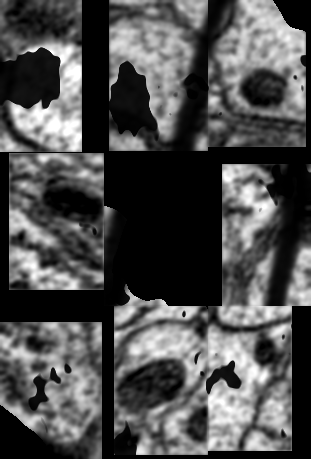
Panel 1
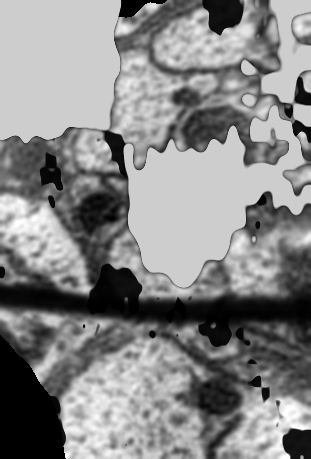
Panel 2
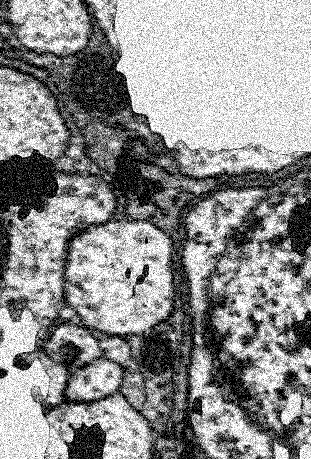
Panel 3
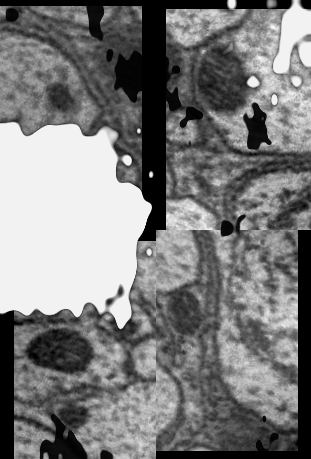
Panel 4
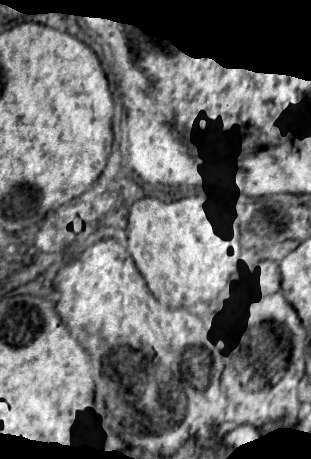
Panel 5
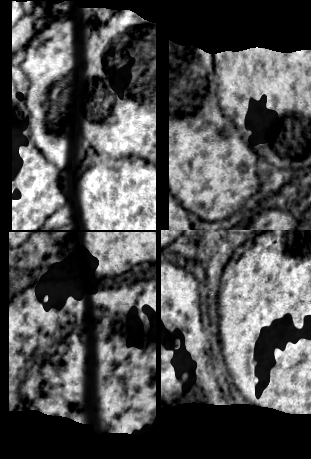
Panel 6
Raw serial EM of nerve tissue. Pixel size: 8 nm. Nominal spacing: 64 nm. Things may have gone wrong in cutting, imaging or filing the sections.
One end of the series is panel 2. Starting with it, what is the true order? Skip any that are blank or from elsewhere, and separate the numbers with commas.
2, 5, 6, 1, 4, 3

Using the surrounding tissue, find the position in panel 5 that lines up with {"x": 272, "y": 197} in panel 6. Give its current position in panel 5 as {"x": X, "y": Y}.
{"x": 52, "y": 268}

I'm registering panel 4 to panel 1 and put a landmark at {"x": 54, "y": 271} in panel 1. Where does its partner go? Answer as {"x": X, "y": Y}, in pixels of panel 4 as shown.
{"x": 244, "y": 278}

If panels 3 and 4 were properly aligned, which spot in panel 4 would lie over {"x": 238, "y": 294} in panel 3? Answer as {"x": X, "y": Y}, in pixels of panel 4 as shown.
{"x": 258, "y": 261}

